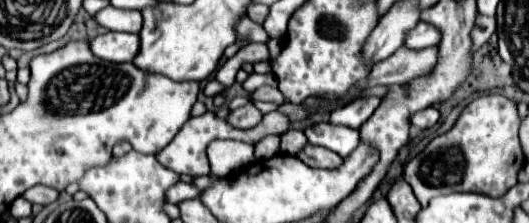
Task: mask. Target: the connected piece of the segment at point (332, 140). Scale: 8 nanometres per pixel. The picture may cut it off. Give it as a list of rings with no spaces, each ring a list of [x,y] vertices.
[[[319,122],[303,130],[307,140],[315,146],[325,146],[343,158],[349,156],[359,144],[359,132],[345,126],[333,126],[329,122]]]

